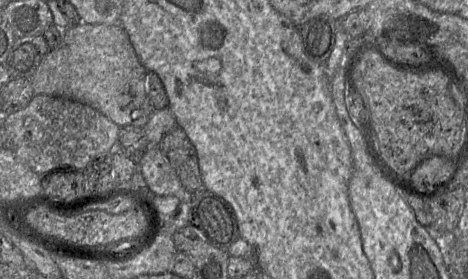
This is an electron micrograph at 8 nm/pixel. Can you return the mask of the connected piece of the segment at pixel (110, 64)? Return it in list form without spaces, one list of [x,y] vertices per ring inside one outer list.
[[[119,24],[71,25],[58,47],[43,57],[30,79],[34,95],[62,97],[89,105],[120,128],[142,128],[153,107],[148,94],[148,71],[141,64],[128,34]]]

